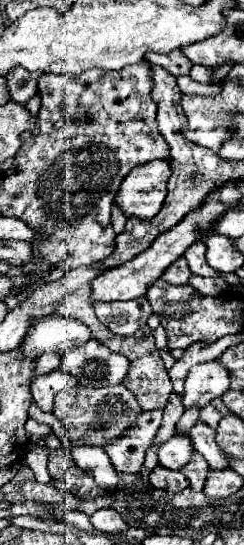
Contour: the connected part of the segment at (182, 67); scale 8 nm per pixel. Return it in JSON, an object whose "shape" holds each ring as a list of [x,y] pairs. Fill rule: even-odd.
{"shape":[[[180,49],[166,54],[148,53],[145,59],[158,66],[162,63],[163,68],[175,77],[181,76],[181,74],[189,74],[189,68],[191,68],[191,62],[183,56]]]}

